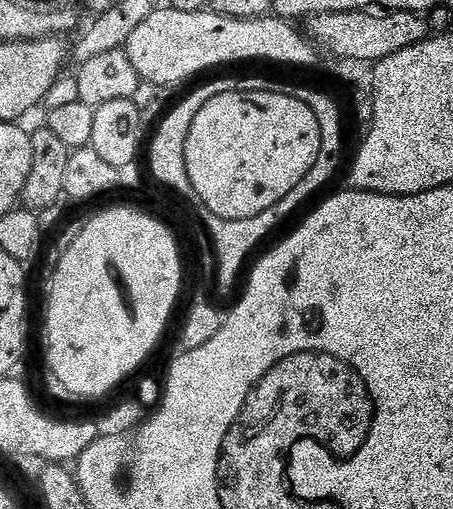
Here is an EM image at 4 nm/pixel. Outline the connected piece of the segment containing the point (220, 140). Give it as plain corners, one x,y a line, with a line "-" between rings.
272,92
218,94
198,110
190,126
184,172
190,174
196,197
206,202
208,211
218,214
218,218
254,218
254,214
262,214
262,210
270,210
270,206
282,202
282,198
310,174
310,166
318,162
318,150
322,150
322,133
314,110
310,110
306,102

